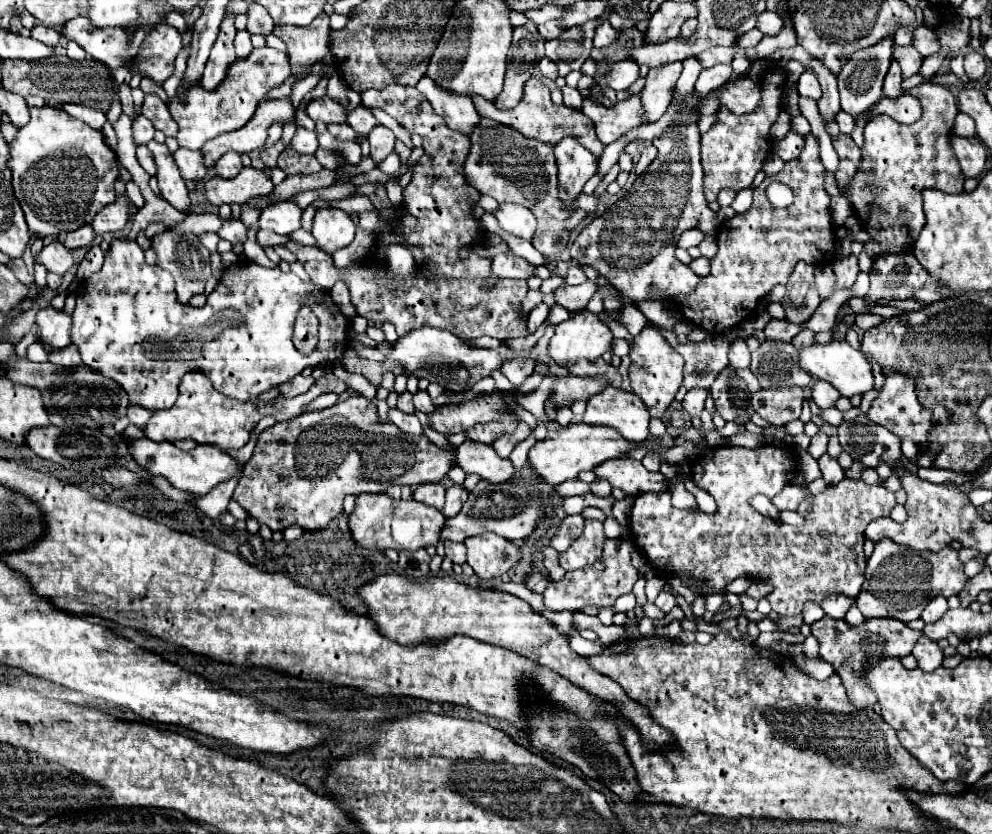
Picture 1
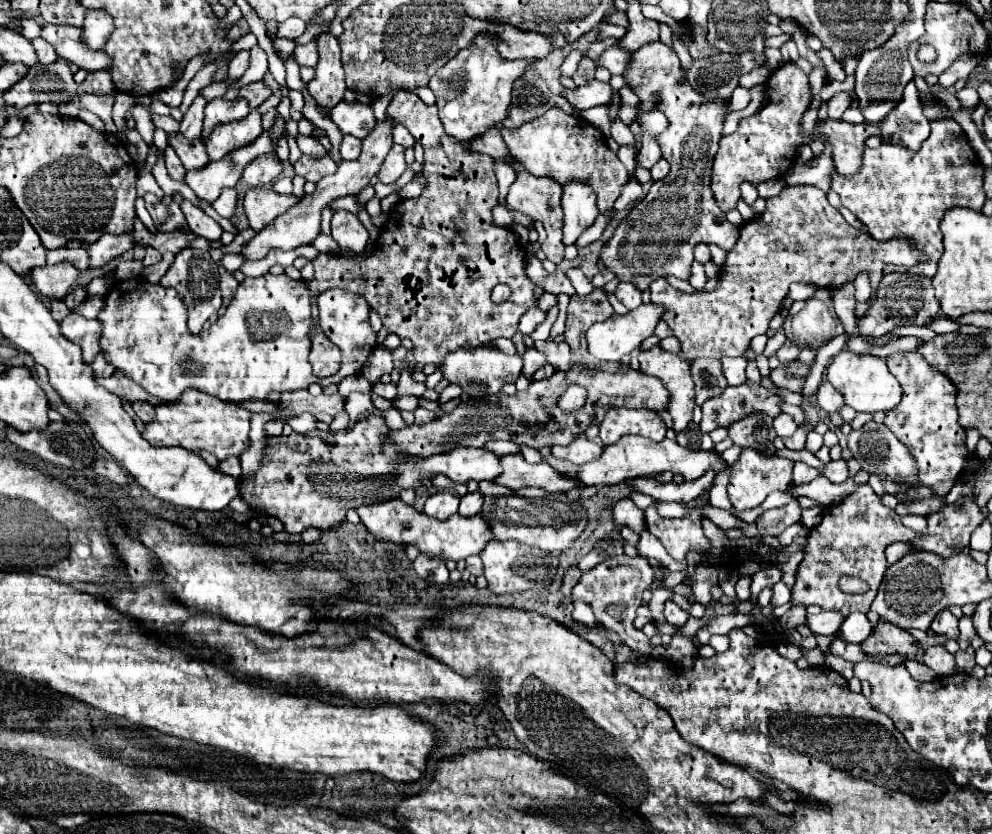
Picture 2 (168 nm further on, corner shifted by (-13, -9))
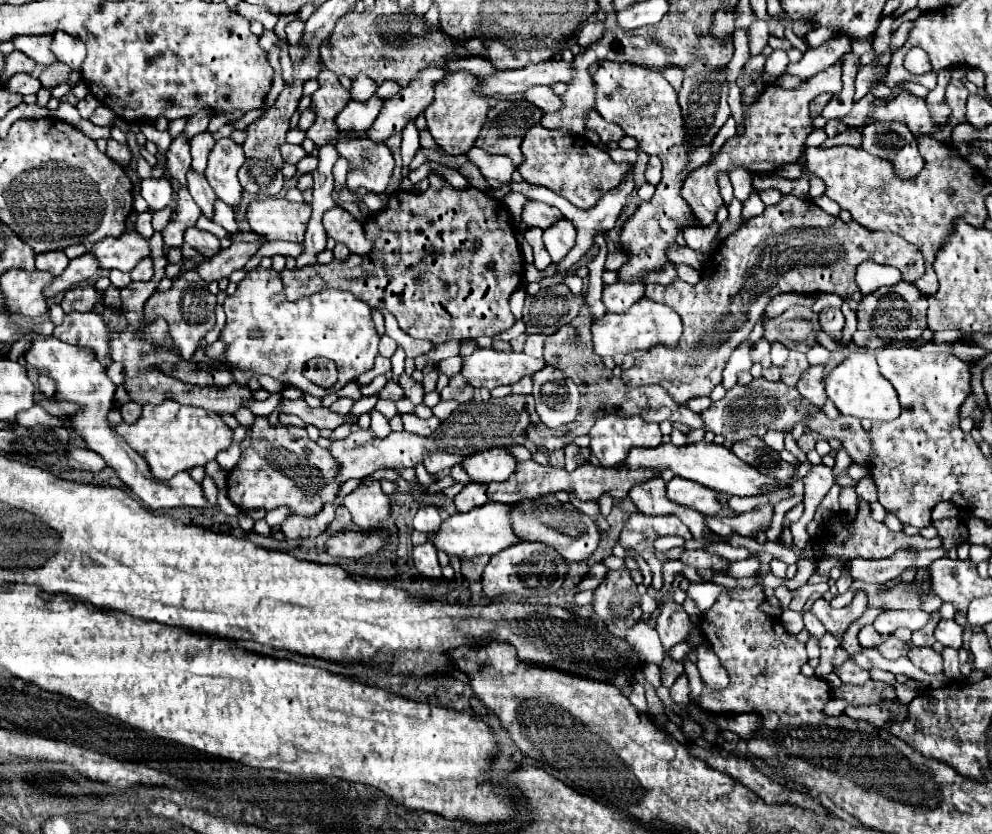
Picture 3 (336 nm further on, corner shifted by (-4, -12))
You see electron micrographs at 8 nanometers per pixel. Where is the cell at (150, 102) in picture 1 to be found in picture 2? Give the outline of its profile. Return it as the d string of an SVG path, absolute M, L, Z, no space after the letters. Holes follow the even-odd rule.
M180 132L174 136L168 136L168 144L176 150L176 154L182 160L186 170L204 168L206 162L210 160L206 154L206 148L202 144L194 144L192 140L186 140L186 136L182 136Z

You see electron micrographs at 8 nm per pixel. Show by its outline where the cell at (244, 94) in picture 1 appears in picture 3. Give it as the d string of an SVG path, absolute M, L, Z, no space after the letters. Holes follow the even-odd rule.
M229 137L215 143L213 151L209 153L209 165L205 177L209 185L215 189L215 195L227 203L229 207L239 207L243 187L239 185L237 171L243 165L245 155L241 145L233 143Z

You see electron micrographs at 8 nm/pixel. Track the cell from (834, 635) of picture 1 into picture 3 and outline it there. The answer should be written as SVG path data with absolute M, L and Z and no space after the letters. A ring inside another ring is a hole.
M863 627L861 631L859 631L859 643L861 643L861 647L877 647L877 645L881 645L883 643L883 635L881 633L877 633L875 631L875 627Z

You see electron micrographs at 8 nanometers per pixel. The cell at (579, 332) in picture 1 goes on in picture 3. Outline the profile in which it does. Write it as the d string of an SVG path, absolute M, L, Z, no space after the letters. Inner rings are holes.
M639 299L633 303L627 311L623 313L605 313L603 317L595 319L591 325L593 333L593 349L597 355L617 355L617 353L631 353L637 349L651 349L655 345L665 345L665 347L675 347L681 339L683 333L683 323L681 317L667 305L655 303L651 299Z

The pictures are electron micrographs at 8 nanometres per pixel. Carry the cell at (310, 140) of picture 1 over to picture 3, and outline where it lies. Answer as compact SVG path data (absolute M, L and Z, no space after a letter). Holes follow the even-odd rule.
M283 143L283 145L281 145L281 155L283 155L283 161L285 161L285 163L297 165L297 161L301 161L301 159L305 157L305 151L303 151L301 145Z

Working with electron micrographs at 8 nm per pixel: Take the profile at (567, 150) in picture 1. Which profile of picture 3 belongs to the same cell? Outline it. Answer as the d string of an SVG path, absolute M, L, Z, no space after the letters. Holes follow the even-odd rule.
M561 219L553 227L545 229L543 241L545 241L545 249L551 255L553 263L561 261L569 253L569 247L573 247L575 237L577 237L577 231L569 219Z

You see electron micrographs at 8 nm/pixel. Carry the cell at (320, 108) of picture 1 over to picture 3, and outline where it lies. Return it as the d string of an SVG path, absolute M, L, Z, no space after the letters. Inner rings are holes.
M373 95L365 103L349 101L347 107L335 119L339 125L339 131L367 131L377 119L383 103L385 101L379 95Z

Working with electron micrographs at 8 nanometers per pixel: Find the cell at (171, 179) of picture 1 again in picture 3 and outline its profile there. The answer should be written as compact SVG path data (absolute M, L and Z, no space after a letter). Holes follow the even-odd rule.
M189 227L185 231L185 243L191 245L197 253L201 253L205 257L213 257L221 249L221 241L213 233L201 231L197 227Z

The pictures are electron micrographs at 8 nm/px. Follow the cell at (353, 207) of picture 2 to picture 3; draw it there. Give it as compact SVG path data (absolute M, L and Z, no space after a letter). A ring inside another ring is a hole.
M285 197L255 201L247 209L251 229L269 241L283 239L301 243L311 217L309 203L291 203Z

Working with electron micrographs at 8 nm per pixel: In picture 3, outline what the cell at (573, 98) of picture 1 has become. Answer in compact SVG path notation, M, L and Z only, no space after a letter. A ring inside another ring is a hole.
M529 87L523 91L523 97L533 103L535 107L539 107L541 111L557 111L561 109L561 97L553 95L553 91L549 87Z

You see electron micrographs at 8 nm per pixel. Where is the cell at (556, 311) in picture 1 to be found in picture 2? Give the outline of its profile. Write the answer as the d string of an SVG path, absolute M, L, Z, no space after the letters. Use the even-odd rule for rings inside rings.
M536 346L528 348L528 350L522 354L522 358L524 358L524 374L526 374L528 378L546 364L546 354L540 352Z

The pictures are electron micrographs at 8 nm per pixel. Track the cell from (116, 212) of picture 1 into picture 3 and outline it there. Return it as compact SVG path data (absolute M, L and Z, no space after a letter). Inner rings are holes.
M85 253L77 259L71 259L67 269L59 277L53 277L49 287L45 287L45 299L51 299L57 293L69 291L77 285L85 285L89 281L95 281L101 275L103 275L103 271L101 271L97 259L91 253Z

